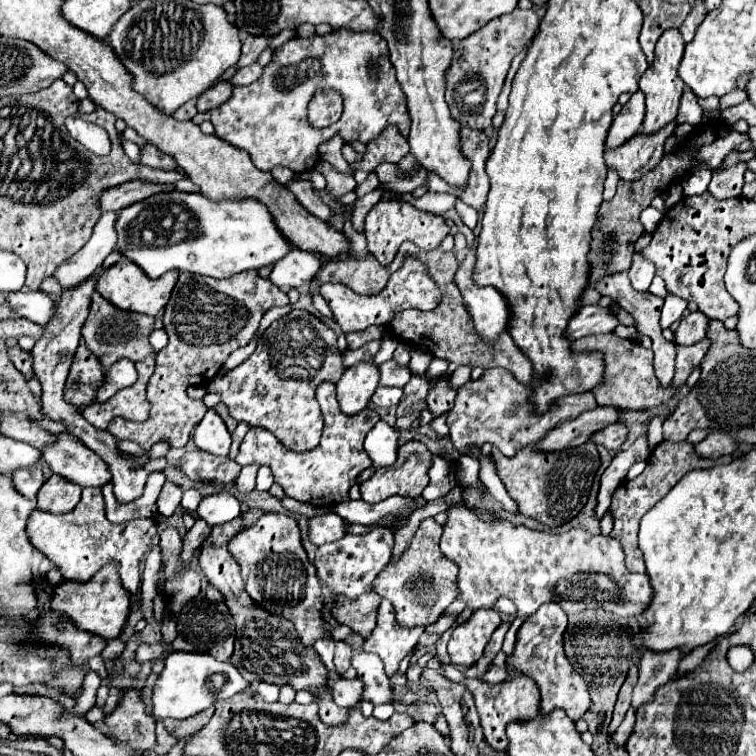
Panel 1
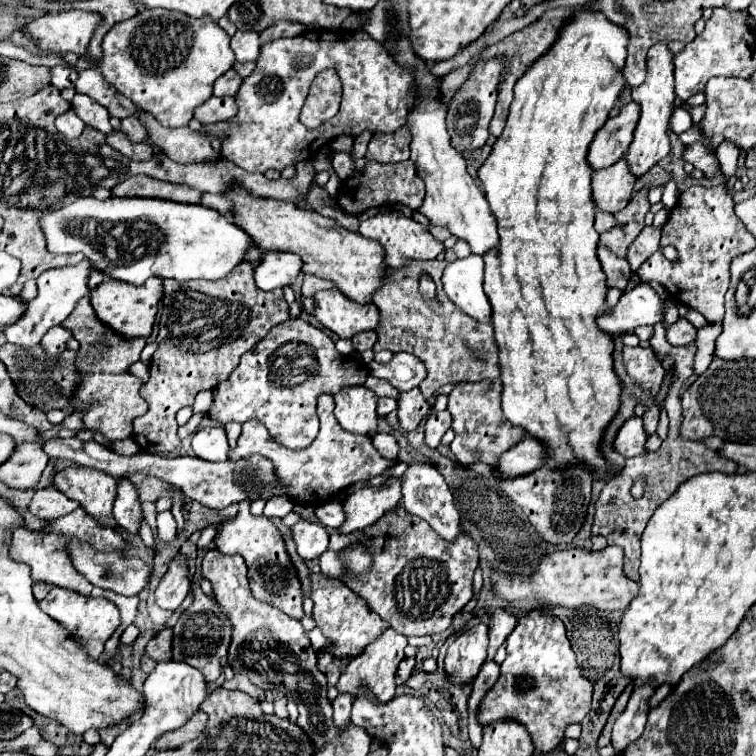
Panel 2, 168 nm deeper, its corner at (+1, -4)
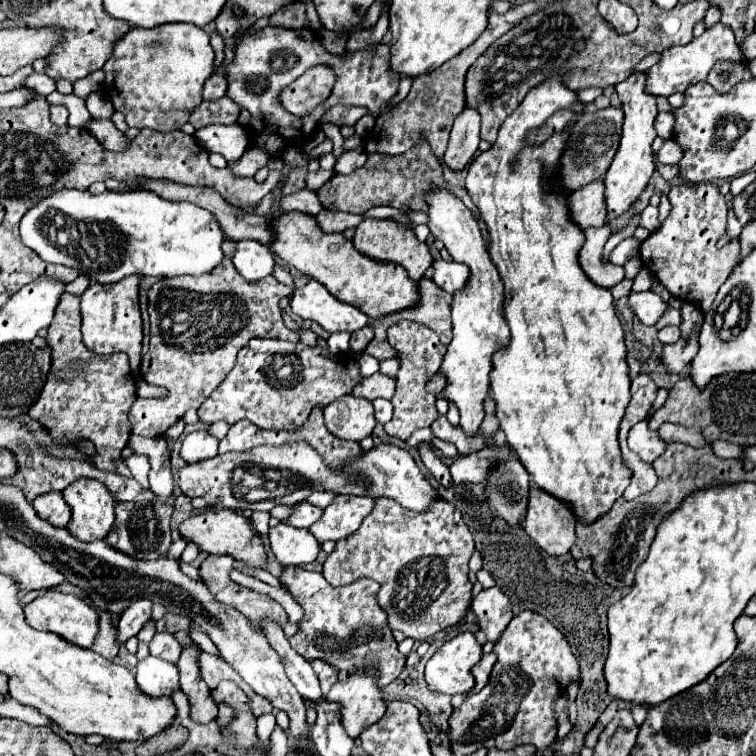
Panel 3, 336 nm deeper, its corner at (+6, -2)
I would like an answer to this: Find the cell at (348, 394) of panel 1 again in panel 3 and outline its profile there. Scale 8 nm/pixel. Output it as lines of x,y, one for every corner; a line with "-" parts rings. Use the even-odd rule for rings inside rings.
343,395
325,407
325,427
339,439
361,441
373,433
373,405
367,399

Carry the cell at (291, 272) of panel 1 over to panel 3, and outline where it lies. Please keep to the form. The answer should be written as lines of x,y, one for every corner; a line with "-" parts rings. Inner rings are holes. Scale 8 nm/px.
237,241
231,261
247,281
259,281
271,275
275,267
275,257
269,247
259,245
257,241

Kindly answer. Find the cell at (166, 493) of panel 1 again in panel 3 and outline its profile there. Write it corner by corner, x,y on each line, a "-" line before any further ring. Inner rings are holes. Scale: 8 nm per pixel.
133,453
131,457
125,459
125,465
129,467
131,475
143,485
143,487
149,487
149,481
147,481
147,473
149,473
149,459
145,455
137,455

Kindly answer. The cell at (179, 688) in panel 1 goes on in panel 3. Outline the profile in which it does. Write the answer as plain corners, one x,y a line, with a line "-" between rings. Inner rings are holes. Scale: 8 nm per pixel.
153,655
137,663
137,685
151,697
171,695
179,687
179,669
173,663
161,661

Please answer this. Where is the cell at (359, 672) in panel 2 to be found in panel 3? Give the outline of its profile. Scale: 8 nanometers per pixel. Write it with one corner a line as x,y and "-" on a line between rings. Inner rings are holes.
365,669
351,673
343,683
337,681
325,699
341,707
341,723
351,739
357,739
367,725
377,723
385,715
377,675

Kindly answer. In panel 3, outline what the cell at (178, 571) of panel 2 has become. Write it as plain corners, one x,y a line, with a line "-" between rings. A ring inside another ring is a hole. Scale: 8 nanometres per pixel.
143,599
141,603
133,603
123,611
117,625
117,635
115,635
117,645
125,645
131,637
135,637
141,631
143,623
151,617
151,605
153,603
149,599

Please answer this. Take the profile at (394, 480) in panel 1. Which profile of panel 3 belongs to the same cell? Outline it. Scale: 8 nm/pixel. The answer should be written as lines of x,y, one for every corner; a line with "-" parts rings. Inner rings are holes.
335,497
325,509
321,519
309,527
311,535
319,541
339,541
359,529
363,517
373,509
373,497

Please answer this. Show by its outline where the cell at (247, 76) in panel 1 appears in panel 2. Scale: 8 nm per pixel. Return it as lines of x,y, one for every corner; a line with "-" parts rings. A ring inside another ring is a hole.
234,69
232,71
226,71
220,79
216,79
214,83
214,93
216,95
228,95
228,97
234,97
242,85
244,77
240,77

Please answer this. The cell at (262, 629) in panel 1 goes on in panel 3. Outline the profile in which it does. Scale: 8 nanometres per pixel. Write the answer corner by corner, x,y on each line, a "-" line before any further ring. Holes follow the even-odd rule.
209,555
199,573
201,573
201,579
207,583
207,587
211,589
211,593
239,609
243,615
249,617
249,621
253,625
259,625
263,617
271,617
273,621
277,621
279,625
283,625
287,621
287,613
283,611
283,607
279,603
275,603
273,599
269,599
267,595
261,595
261,593
255,593
251,589
245,589
237,583
231,581
229,573
233,569
233,557
227,557
227,555

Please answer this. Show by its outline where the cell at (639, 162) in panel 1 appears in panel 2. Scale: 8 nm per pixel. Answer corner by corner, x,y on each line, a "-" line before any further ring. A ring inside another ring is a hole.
620,159
618,163
606,169
594,171
592,187
594,187
596,207
608,213
616,213
624,209
632,197
636,181
638,177
630,171
626,159

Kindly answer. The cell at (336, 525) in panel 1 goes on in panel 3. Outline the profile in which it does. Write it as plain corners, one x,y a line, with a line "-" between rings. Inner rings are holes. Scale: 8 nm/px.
283,523
269,529
269,545
281,565
307,565
319,553
319,541
307,529
295,529

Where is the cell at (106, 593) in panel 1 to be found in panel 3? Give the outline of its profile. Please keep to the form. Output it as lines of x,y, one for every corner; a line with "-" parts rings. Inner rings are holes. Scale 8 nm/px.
47,591
43,597
37,597
29,605
25,605
25,621
37,631
55,633
61,639
65,639
77,647
83,647
83,649
89,649
93,645
93,639
99,631
97,611
93,607
89,607
81,597
65,595
59,591

